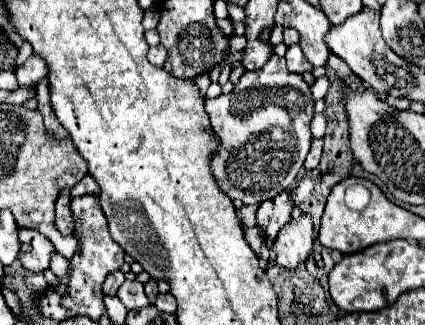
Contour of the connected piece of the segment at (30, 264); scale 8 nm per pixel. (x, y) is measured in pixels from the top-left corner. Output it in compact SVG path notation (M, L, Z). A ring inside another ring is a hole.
M21 229L19 231L21 243L31 243L29 253L19 253L19 259L23 261L23 267L35 273L43 273L51 265L51 255L55 253L55 245L51 241L31 229Z

